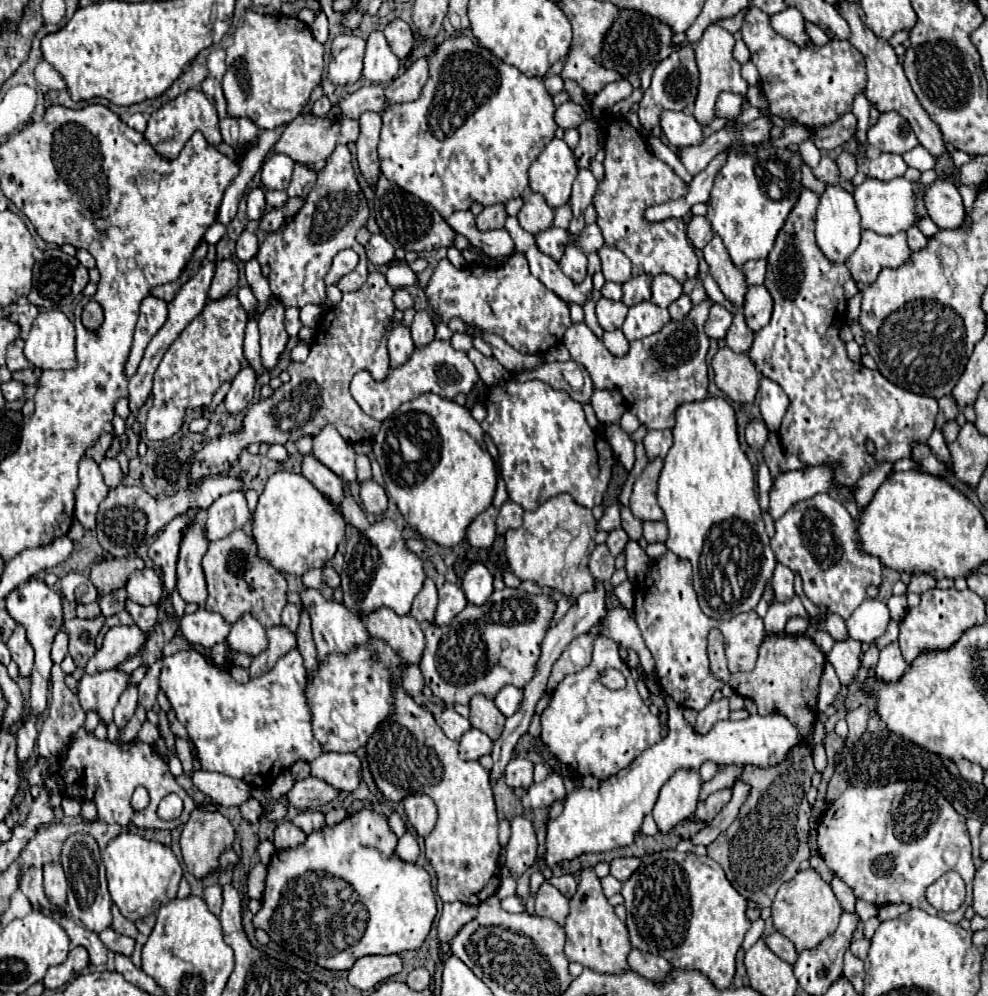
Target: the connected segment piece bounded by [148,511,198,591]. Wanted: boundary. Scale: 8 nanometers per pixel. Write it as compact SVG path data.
M190 511L186 515L176 517L174 521L170 521L160 531L158 539L152 543L152 547L148 551L152 561L162 567L162 571L164 571L164 585L168 587L168 591L174 591L174 587L176 587L176 555L178 555L182 529L192 521L192 517L196 513L198 511Z

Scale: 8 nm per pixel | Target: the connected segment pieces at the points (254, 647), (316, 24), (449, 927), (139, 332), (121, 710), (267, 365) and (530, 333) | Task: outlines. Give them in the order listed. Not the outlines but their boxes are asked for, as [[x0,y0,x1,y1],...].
[[226,613,268,655],[310,12,329,44],[438,903,476,953],[124,297,166,377],[114,685,138,729],[258,297,288,371],[426,255,572,353]]

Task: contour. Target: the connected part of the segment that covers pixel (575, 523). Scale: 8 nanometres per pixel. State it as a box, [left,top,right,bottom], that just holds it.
[506,493,596,597]

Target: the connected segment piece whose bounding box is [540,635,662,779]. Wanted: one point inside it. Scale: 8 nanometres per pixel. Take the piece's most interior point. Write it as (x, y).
(598, 731)

